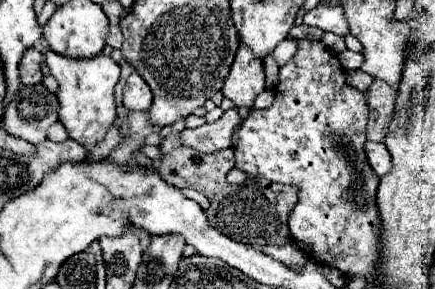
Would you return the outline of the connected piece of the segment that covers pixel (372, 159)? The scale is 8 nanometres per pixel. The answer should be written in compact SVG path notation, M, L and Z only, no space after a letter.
M366 141L364 145L364 151L366 151L366 157L368 157L368 163L370 167L374 169L374 173L378 177L386 175L390 169L392 169L392 161L390 161L390 153L386 149L384 143L374 143L374 141Z

